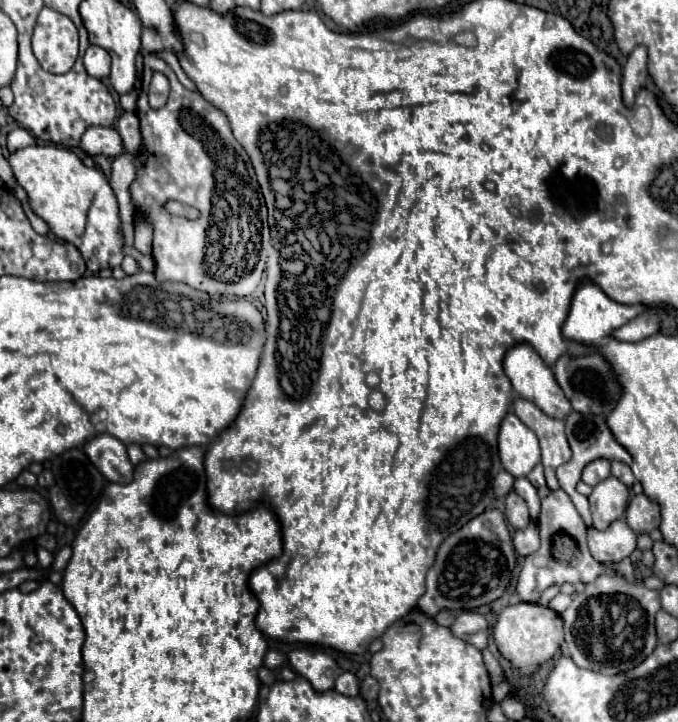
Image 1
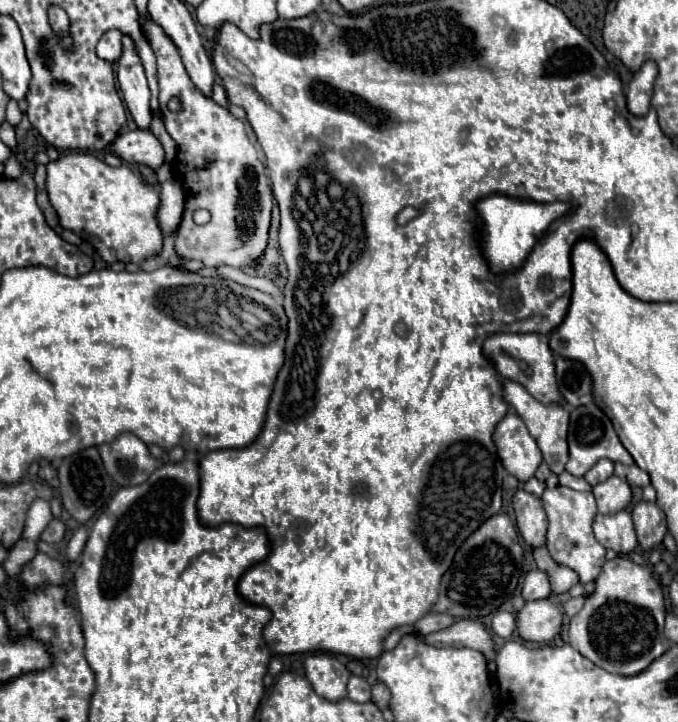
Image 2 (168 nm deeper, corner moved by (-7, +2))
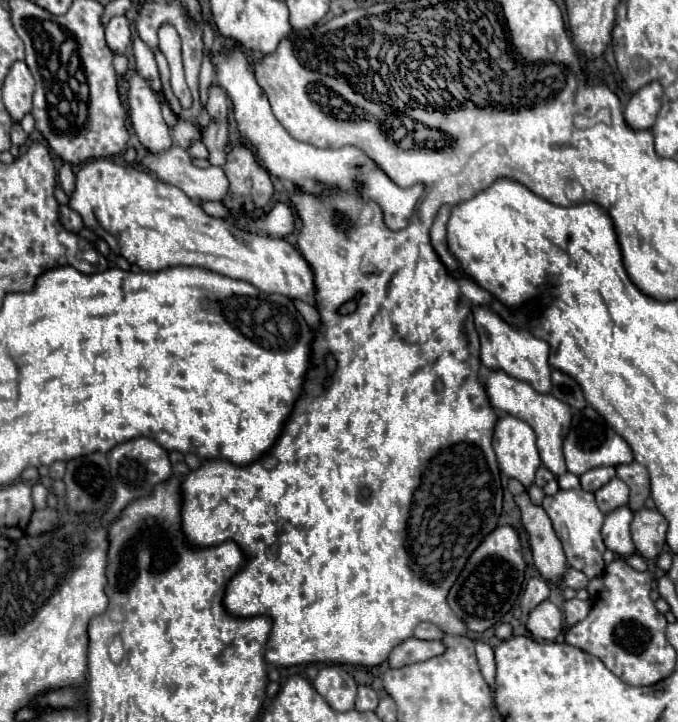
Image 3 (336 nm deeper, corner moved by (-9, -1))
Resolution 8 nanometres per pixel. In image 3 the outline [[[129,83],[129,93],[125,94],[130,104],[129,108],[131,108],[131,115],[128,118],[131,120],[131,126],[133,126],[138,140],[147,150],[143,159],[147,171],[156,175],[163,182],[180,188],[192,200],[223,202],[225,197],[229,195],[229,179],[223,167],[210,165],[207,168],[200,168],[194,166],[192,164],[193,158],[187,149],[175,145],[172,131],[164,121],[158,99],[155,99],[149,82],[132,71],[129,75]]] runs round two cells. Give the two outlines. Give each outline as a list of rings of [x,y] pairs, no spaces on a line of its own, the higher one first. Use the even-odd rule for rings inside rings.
[[[132,71],[129,75],[130,89],[125,94],[131,108],[134,132],[142,146],[152,154],[161,154],[175,145],[170,127],[164,121],[158,99],[155,99],[149,82]]]
[[[173,145],[168,150],[161,152],[161,154],[147,152],[143,164],[147,167],[149,173],[153,173],[167,184],[180,188],[192,200],[223,202],[225,197],[229,195],[229,179],[223,167],[210,165],[207,168],[200,168],[192,164],[192,159],[187,149]]]

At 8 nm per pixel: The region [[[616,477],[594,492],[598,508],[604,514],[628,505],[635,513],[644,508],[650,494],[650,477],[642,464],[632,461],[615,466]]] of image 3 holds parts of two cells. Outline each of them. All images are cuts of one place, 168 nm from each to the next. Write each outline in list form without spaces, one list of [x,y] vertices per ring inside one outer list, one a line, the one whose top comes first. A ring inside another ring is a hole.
[[[632,461],[629,464],[615,466],[616,477],[628,486],[628,508],[635,513],[644,508],[650,494],[650,477],[648,470],[642,464]]]
[[[617,477],[601,486],[594,494],[598,508],[604,514],[613,512],[615,508],[627,505],[629,502],[629,488]]]

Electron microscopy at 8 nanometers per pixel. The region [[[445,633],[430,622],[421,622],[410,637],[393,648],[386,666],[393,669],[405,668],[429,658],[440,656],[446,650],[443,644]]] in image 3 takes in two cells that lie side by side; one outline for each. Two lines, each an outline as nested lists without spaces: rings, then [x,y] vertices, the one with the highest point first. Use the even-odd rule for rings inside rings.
[[[421,622],[416,626],[416,629],[413,632],[414,638],[419,638],[420,640],[441,640],[445,633],[430,622]]]
[[[410,637],[393,648],[387,658],[386,666],[393,669],[405,668],[440,656],[445,650],[445,644],[441,640],[420,640]]]

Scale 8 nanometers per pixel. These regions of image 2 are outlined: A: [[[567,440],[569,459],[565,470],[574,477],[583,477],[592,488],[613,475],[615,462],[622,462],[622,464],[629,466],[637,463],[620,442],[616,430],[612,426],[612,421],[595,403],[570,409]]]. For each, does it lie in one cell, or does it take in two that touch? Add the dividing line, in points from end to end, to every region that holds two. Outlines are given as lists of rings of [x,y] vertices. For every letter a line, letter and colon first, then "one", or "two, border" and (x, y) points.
A: two, border (614, 462), (608, 458), (600, 458), (583, 476)

